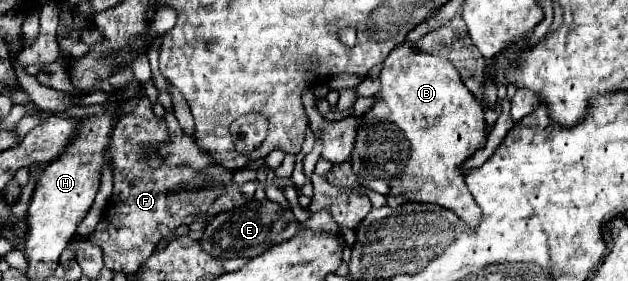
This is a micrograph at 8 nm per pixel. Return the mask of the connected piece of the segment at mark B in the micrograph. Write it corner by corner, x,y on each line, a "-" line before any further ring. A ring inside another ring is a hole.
407,44
399,46
385,58
379,78
379,100
363,116
357,144
351,154
351,166
359,178
359,184
385,196
405,196
407,202
429,202
453,210
471,230
477,230
477,226
481,224
481,208
469,194
463,164
487,142
483,106
461,82
459,72
449,60
437,54
415,52

